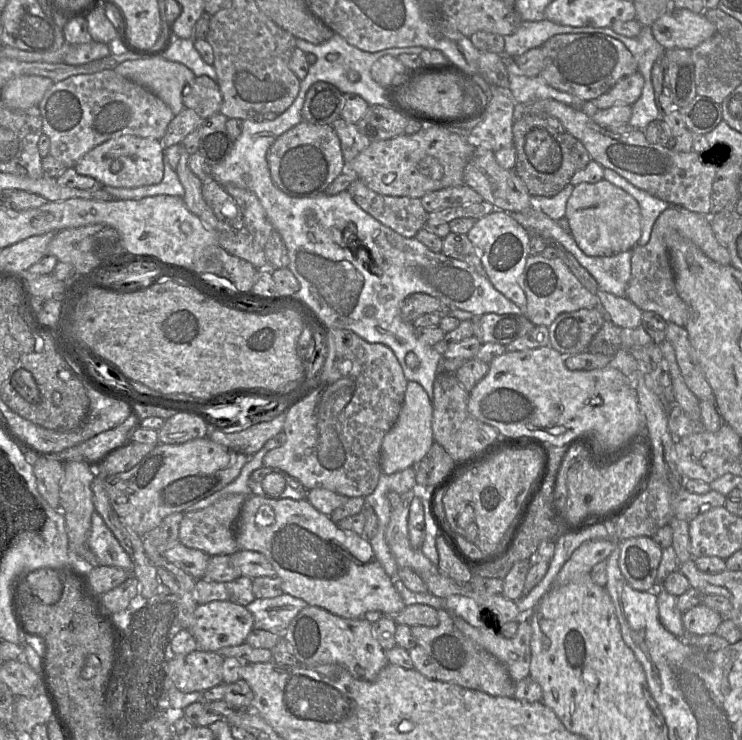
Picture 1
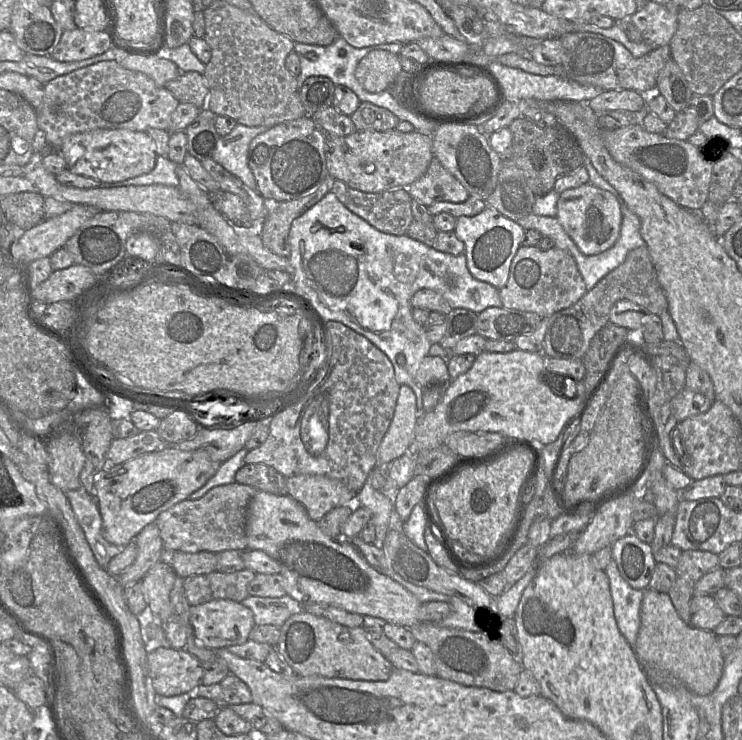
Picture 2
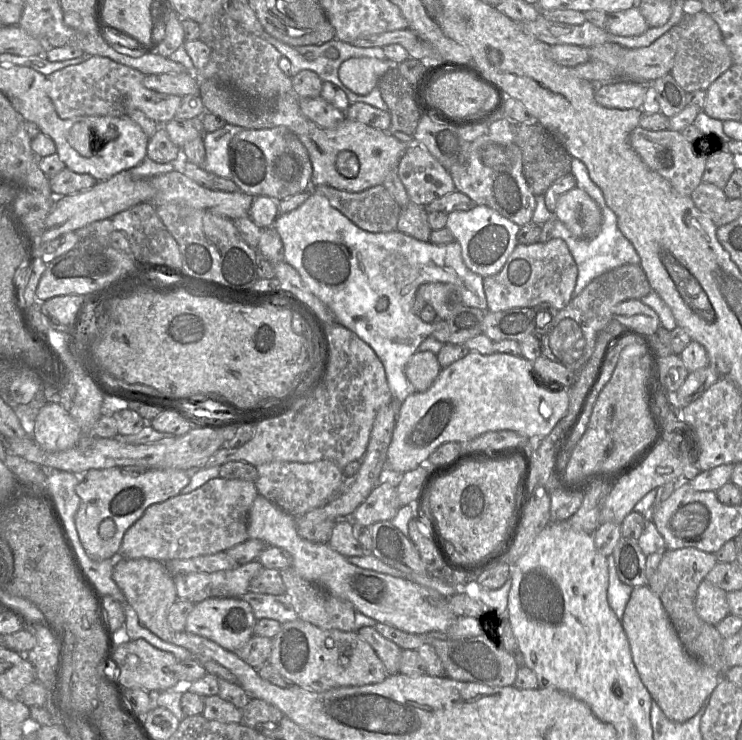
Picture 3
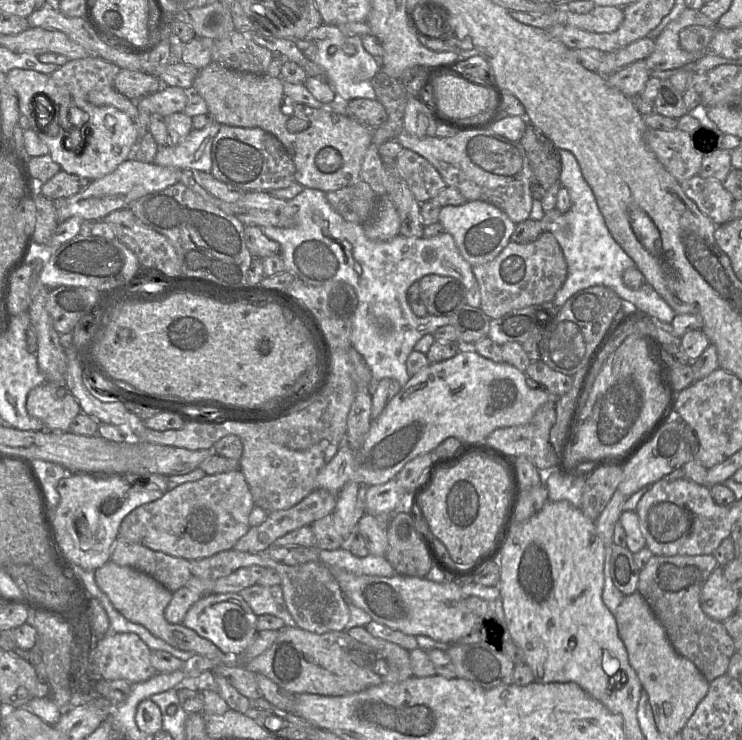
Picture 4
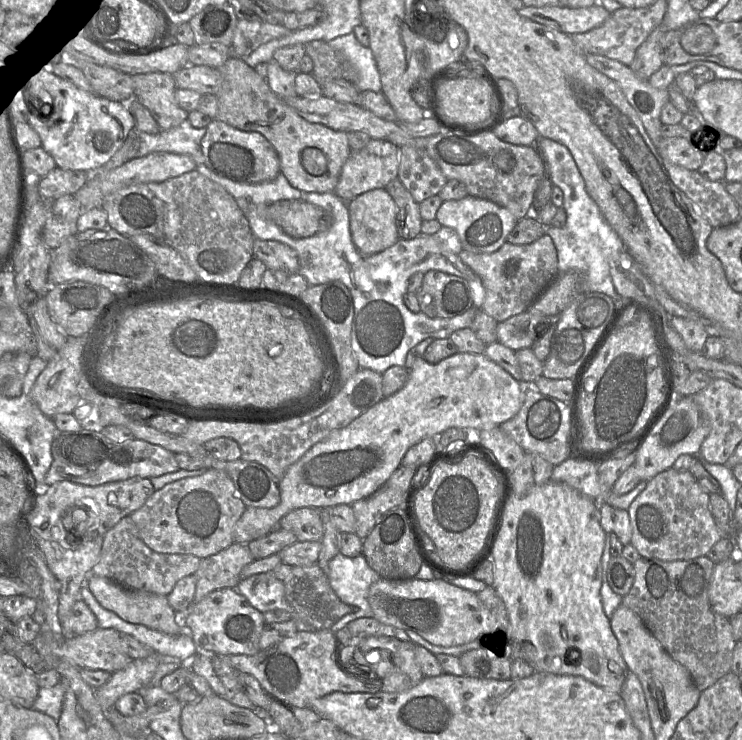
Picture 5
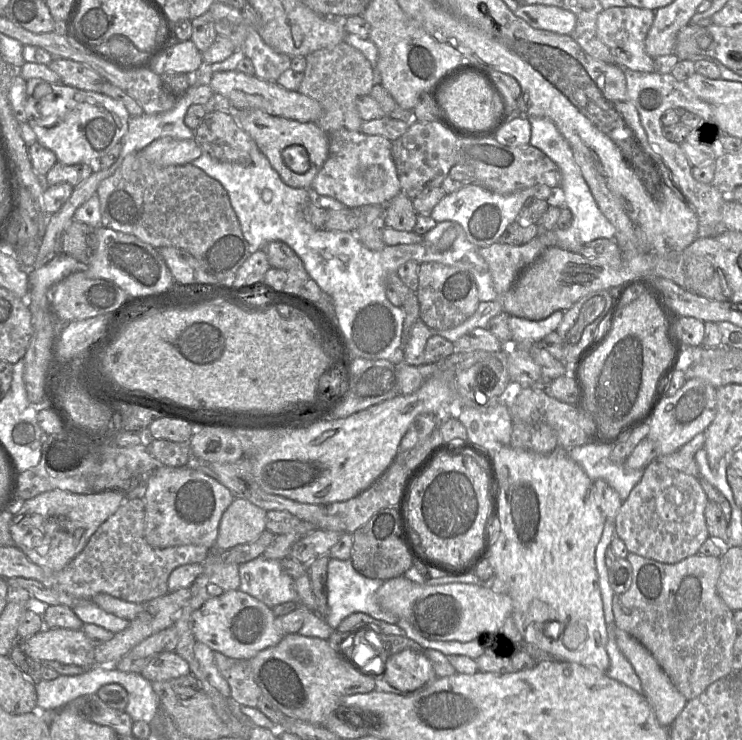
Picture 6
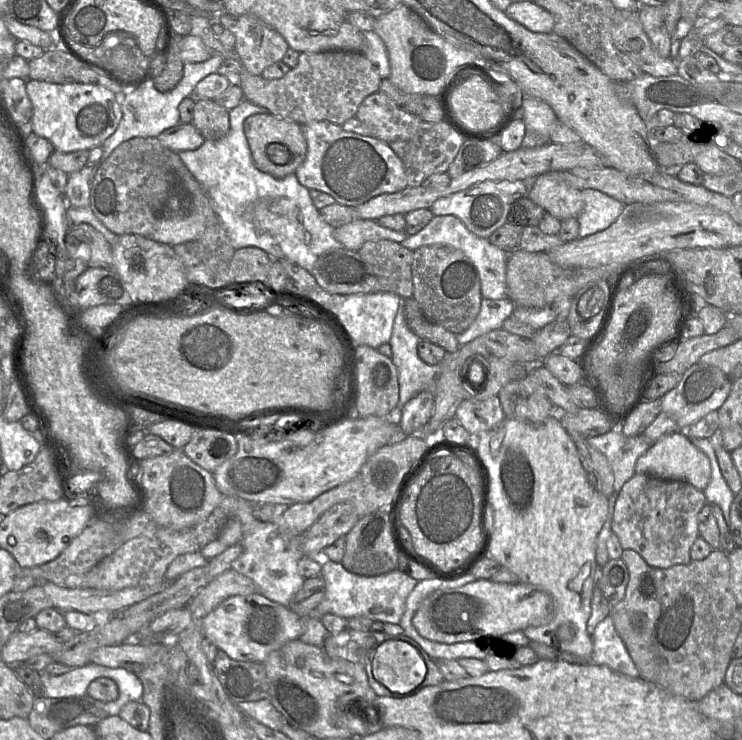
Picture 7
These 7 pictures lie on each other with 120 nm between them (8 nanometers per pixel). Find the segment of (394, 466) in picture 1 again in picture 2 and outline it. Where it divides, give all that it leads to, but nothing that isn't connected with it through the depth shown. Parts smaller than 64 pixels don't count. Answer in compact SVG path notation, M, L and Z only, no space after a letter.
M401 385L394 416L377 451L376 466L389 465L408 451L416 422L416 395L409 386Z

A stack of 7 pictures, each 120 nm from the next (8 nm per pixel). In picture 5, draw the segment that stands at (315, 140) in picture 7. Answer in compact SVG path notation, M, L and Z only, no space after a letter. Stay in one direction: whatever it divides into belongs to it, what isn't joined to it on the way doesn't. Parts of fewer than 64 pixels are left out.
M370 139L360 150L352 151L342 167L338 184L334 193L349 202L364 192L385 188L385 186L398 177L399 149L395 144L378 139Z

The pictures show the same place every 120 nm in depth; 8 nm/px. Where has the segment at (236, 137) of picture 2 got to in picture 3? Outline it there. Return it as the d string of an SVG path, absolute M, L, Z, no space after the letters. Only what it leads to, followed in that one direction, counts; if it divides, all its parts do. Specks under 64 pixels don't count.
M226 124L204 135L206 158L203 169L225 179L231 179L229 144L233 137L245 130L242 126Z

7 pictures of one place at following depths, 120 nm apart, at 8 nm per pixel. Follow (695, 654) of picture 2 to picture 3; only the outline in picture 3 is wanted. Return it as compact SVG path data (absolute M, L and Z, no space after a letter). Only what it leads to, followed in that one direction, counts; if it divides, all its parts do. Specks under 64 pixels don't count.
M647 585L633 588L621 624L630 644L633 663L652 700L657 702L669 720L677 723L690 720L705 702L707 704L707 699L719 681L725 677L721 677L714 669L702 664L686 652L661 600Z

